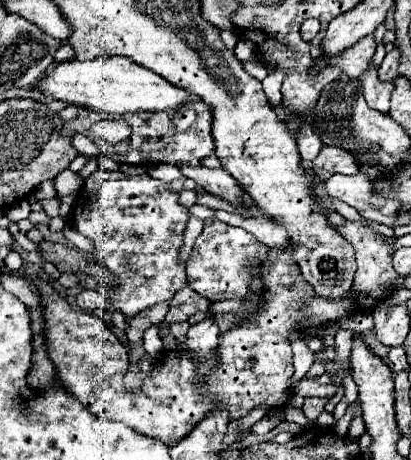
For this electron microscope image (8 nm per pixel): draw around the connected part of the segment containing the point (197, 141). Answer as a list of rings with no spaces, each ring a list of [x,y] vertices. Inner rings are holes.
[[[202,101],[192,103],[192,111],[196,113],[194,123],[190,125],[190,129],[186,133],[176,133],[174,127],[170,127],[164,135],[164,113],[156,115],[156,121],[150,119],[140,123],[140,117],[130,117],[128,123],[132,125],[132,135],[130,139],[118,143],[118,145],[108,145],[104,149],[104,155],[112,157],[116,163],[130,163],[130,165],[158,165],[158,163],[172,163],[172,165],[190,165],[190,167],[198,167],[202,157],[208,157],[214,153],[214,139],[210,133],[212,127],[212,115],[210,115],[210,107],[206,107]]]

